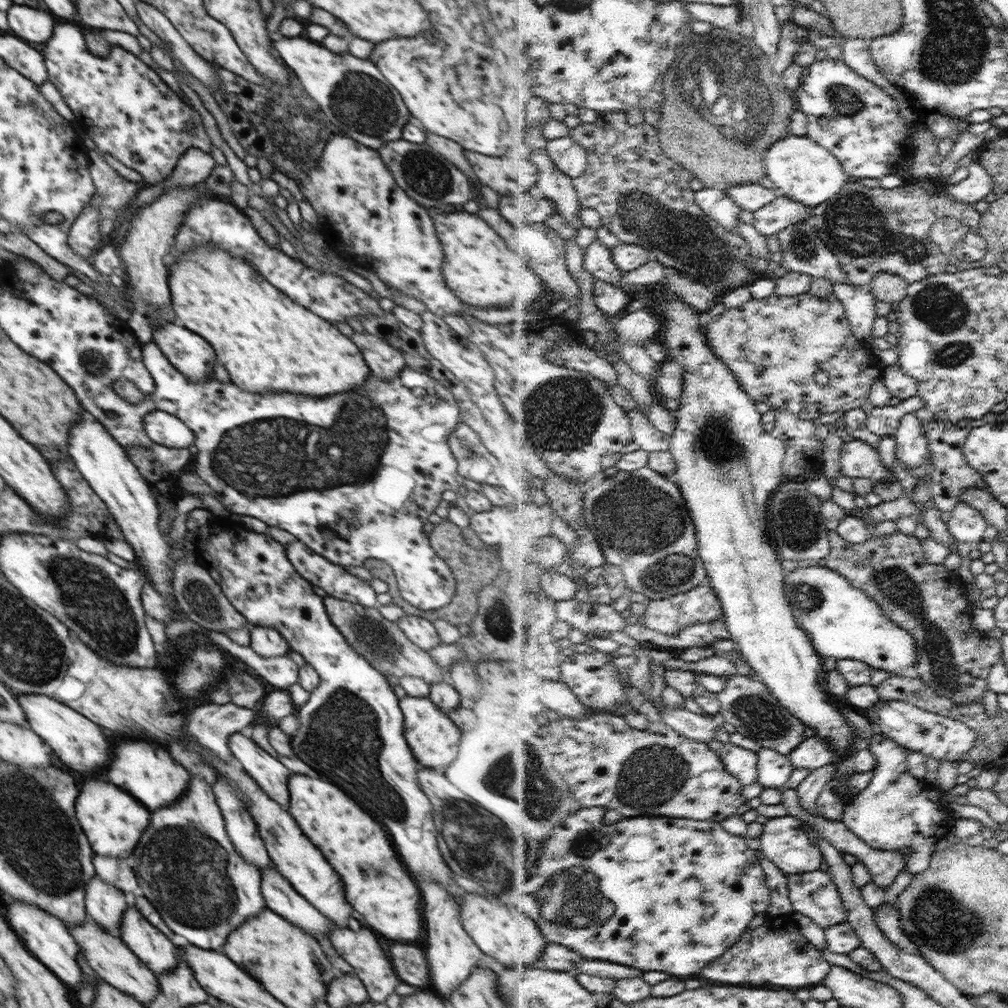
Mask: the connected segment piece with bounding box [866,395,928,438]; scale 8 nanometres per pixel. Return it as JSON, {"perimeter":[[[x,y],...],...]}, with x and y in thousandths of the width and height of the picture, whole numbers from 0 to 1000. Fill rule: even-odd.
{"perimeter":[[[913,392],[905,393],[901,397],[895,397],[888,403],[869,403],[861,405],[861,426],[873,434],[888,432],[893,427],[895,416],[902,409],[909,409],[913,405],[921,405],[918,395]]]}

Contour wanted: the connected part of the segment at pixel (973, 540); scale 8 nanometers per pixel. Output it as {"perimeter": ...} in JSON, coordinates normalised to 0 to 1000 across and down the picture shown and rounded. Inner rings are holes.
{"perimeter":[[[951,497],[941,516],[941,525],[948,536],[967,543],[974,536],[979,522],[981,519],[977,517],[974,509],[956,497]]]}

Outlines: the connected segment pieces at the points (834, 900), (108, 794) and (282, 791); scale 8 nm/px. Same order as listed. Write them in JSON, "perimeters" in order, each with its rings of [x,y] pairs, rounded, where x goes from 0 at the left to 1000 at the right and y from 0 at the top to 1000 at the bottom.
{"perimeters":[[[[823,863],[784,867],[783,874],[791,905],[800,907],[817,922],[842,913],[838,892]]],[[[87,772],[74,794],[74,808],[89,834],[93,849],[123,851],[129,849],[143,822],[149,817],[150,806],[137,793],[113,777]]],[[[244,726],[228,729],[226,740],[242,764],[256,777],[256,780],[281,802],[288,796],[286,770],[290,768],[275,752],[260,744]]]]}

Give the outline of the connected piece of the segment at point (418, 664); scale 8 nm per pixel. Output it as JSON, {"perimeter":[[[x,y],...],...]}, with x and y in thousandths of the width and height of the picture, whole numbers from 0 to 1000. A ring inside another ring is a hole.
{"perimeter":[[[327,591],[320,593],[319,597],[330,620],[341,630],[350,644],[369,660],[374,660],[380,664],[384,672],[393,672],[396,675],[401,671],[419,673],[427,680],[444,676],[443,671],[437,665],[438,661],[431,657],[426,646],[413,641],[401,629],[393,616],[379,612],[375,606],[375,601],[363,603]]]}

